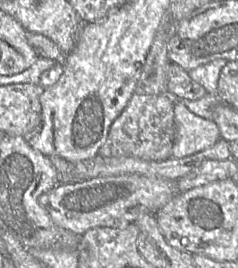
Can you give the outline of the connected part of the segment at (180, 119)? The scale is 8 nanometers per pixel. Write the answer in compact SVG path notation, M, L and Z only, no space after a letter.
M172 98L176 138L171 158L184 158L211 148L221 138L215 121L195 115L176 98Z

